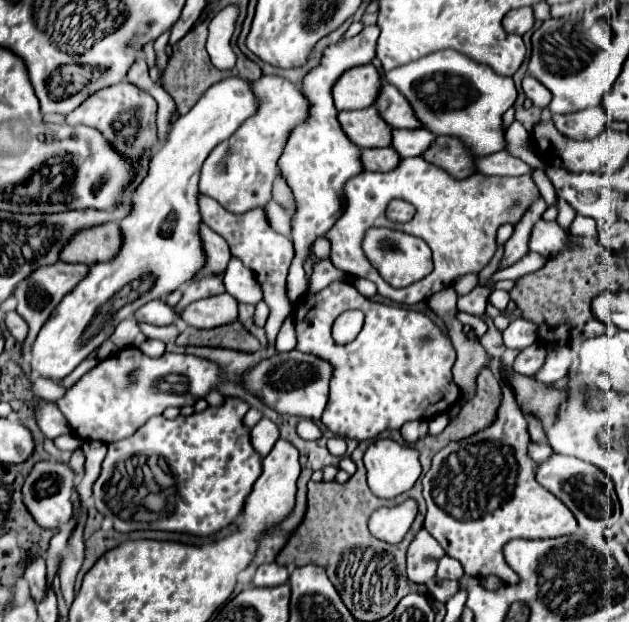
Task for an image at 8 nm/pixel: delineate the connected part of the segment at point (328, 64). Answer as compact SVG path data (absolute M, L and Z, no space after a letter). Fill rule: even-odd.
M378 25L364 27L356 37L342 39L338 43L332 43L324 49L324 55L320 59L320 65L310 69L304 79L300 81L300 91L304 99L308 101L308 117L304 123L296 125L288 141L284 145L284 151L278 159L278 169L286 185L290 187L294 195L296 209L292 213L292 241L296 247L296 259L290 265L288 273L288 299L294 303L300 299L308 289L308 279L304 273L304 259L310 255L310 245L314 239L322 237L340 217L342 211L342 185L362 171L360 165L360 153L348 137L344 137L344 131L340 129L340 123L336 121L336 107L332 101L332 85L340 73L344 73L350 67L366 65L376 55L376 39L378 39Z

